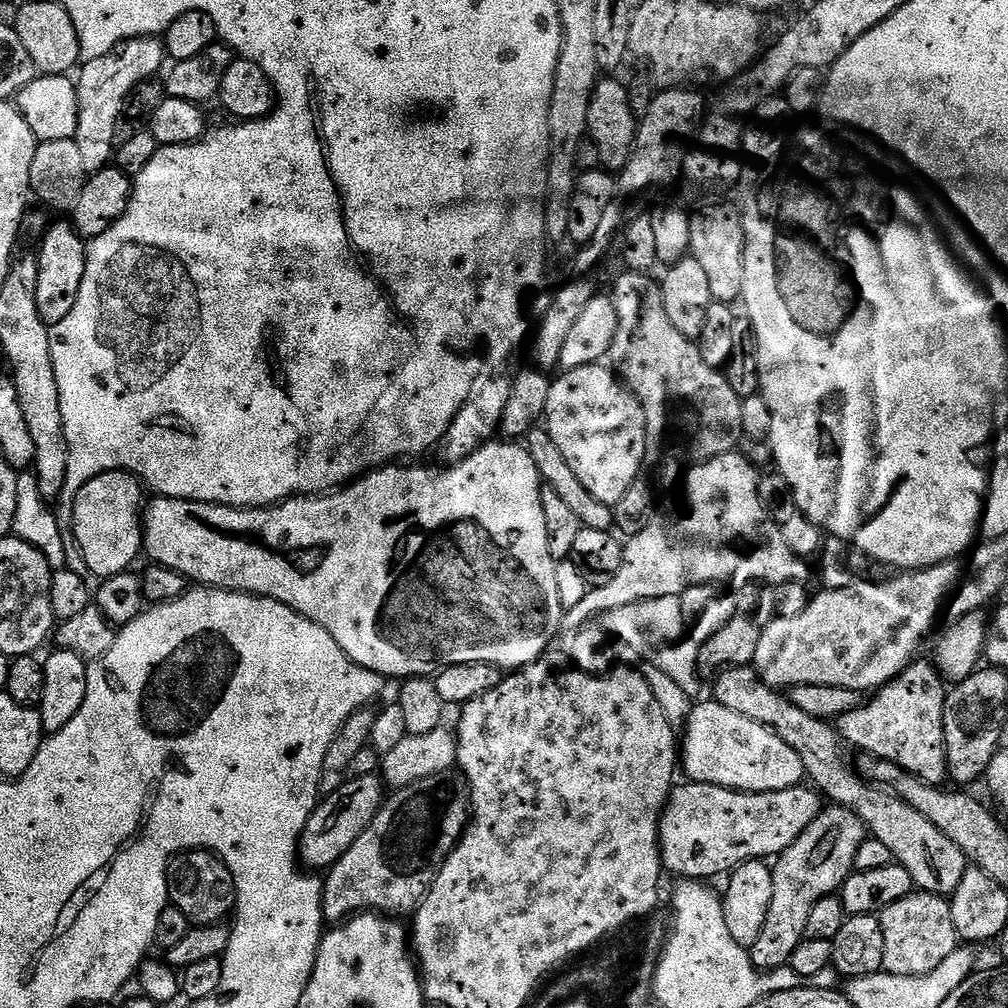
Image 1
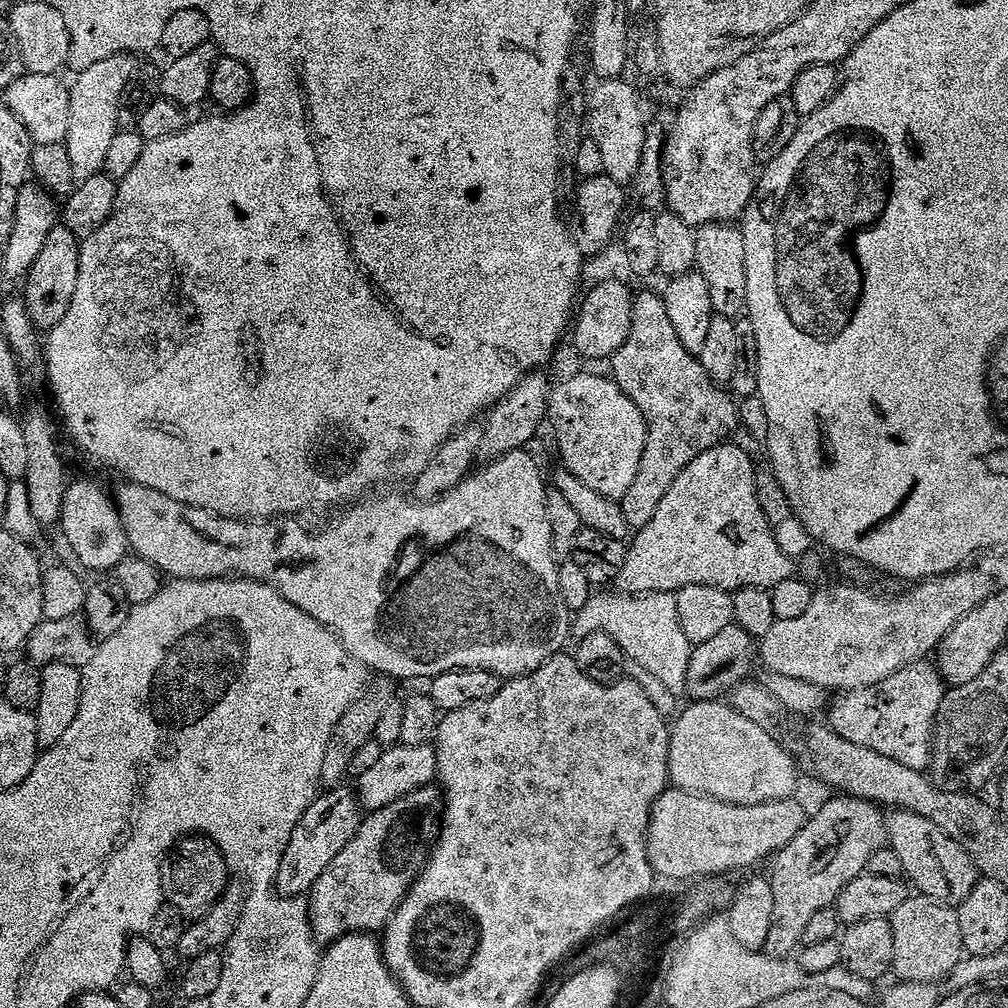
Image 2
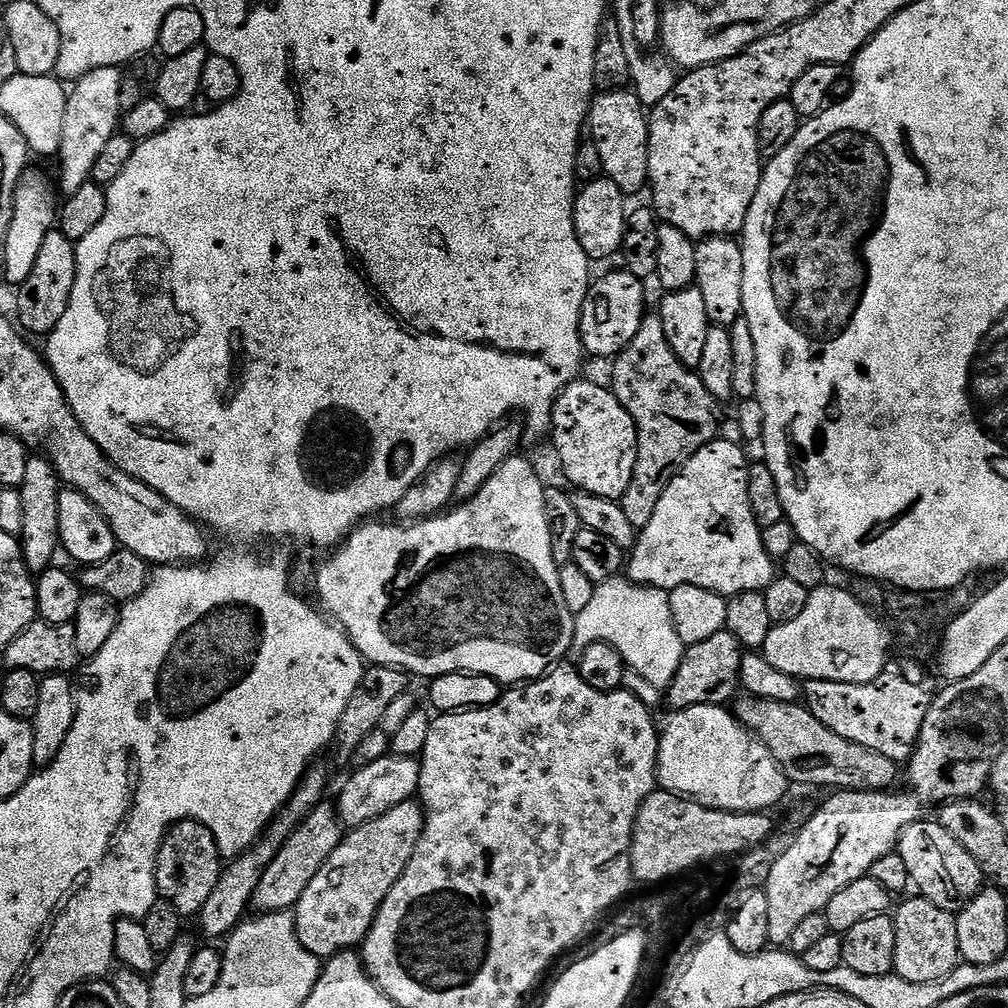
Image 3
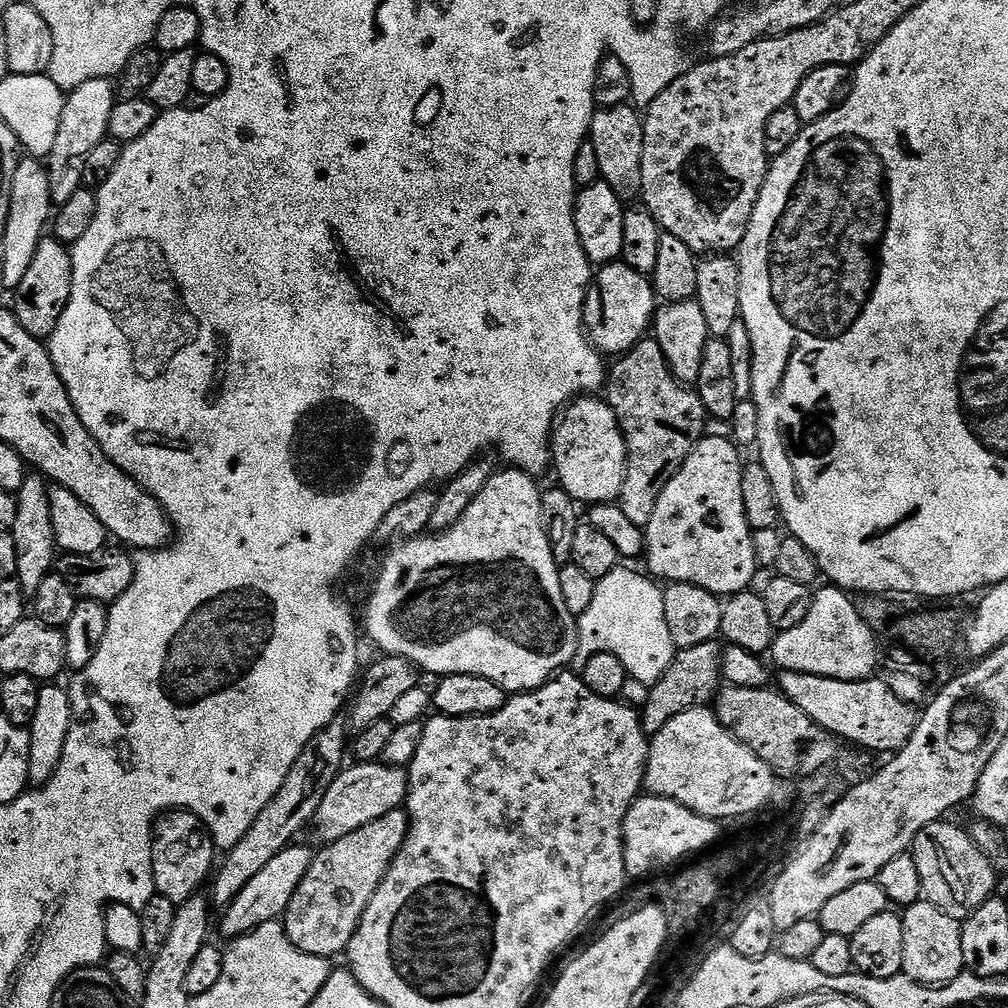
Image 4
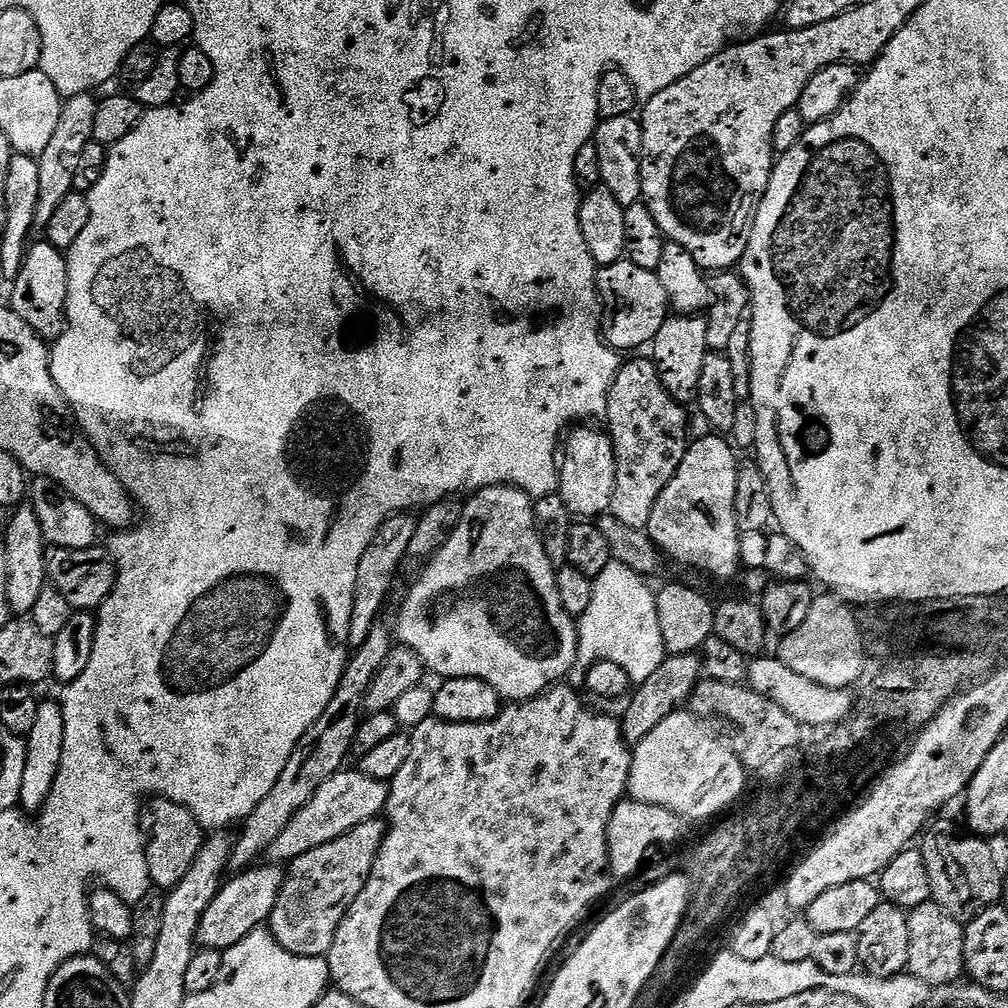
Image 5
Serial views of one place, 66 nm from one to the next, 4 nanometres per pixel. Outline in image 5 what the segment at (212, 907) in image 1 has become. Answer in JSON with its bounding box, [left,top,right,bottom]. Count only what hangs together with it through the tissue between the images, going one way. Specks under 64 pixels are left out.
[140,795,206,890]

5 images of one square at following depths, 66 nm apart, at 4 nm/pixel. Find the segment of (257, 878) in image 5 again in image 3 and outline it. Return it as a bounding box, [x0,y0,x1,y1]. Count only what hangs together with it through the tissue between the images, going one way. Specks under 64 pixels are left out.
[251,802,346,914]

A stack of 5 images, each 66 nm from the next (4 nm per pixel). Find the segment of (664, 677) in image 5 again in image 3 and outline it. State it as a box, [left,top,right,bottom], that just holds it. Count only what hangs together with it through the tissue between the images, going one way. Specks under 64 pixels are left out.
[666,630,745,710]

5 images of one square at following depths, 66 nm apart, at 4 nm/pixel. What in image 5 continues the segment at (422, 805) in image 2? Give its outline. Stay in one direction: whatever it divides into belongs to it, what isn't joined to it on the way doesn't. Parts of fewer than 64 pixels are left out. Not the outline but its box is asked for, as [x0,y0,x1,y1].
[270,818,386,957]

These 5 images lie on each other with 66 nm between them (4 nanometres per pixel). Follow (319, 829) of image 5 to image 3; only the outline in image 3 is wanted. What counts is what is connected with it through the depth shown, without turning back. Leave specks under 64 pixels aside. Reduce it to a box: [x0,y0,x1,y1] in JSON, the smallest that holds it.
[338,754,420,829]

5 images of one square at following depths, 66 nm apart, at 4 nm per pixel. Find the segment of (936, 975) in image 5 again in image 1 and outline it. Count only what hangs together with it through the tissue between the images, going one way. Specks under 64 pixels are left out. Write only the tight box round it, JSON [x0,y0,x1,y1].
[879,890,958,976]

